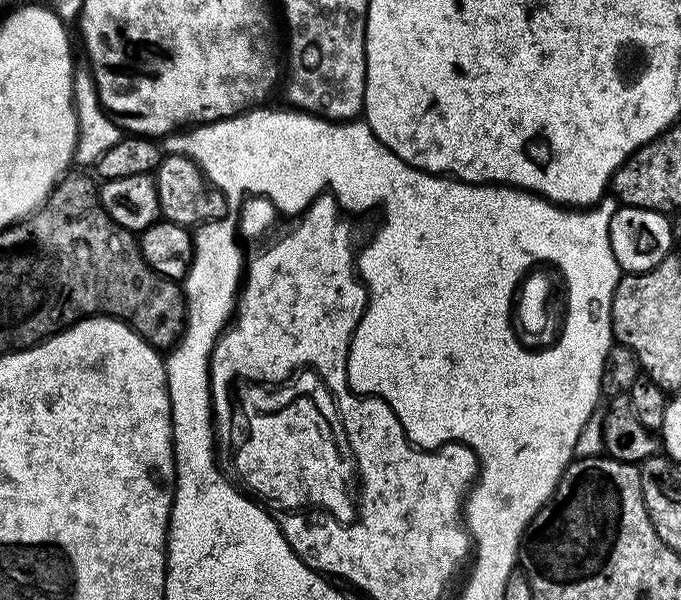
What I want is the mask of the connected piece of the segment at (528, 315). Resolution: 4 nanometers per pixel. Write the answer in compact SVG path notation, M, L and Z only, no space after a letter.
M532 260L520 276L516 276L516 284L512 284L512 302L508 304L510 312L514 312L514 326L518 326L518 338L528 346L536 346L540 352L552 352L567 335L566 312L570 306L571 295L566 290L568 272L556 264L556 260Z

